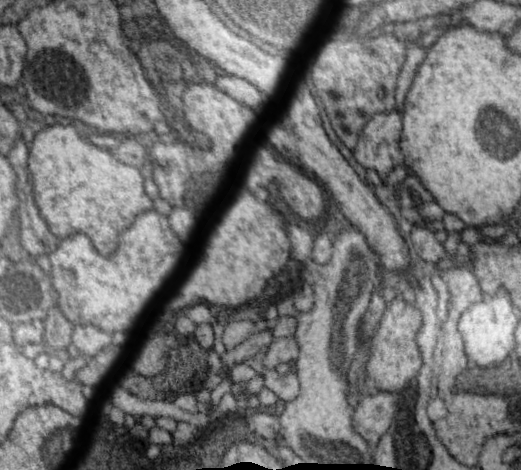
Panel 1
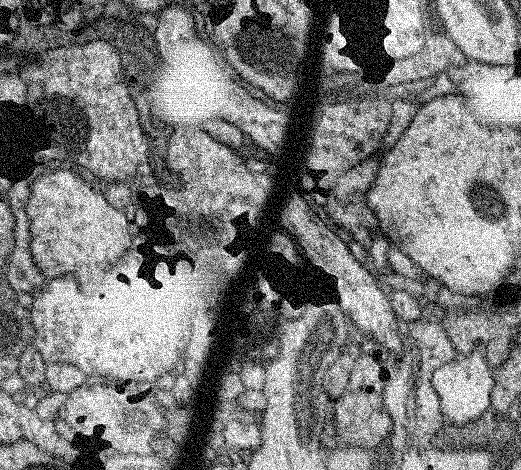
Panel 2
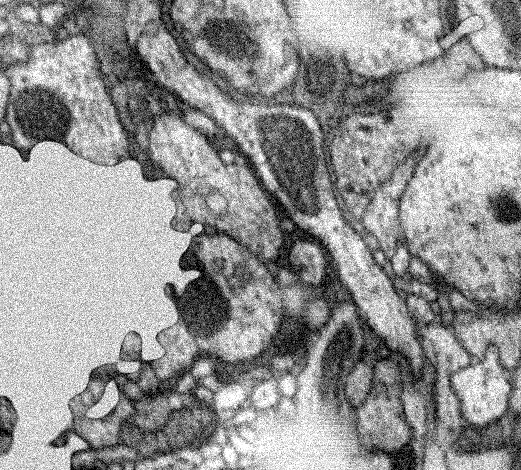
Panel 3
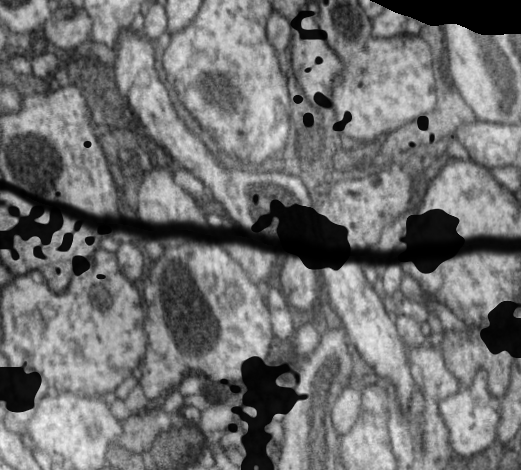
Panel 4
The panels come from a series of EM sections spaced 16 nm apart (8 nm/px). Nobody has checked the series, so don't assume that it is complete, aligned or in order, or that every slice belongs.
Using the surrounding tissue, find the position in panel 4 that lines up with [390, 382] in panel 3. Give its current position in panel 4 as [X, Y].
[378, 410]

